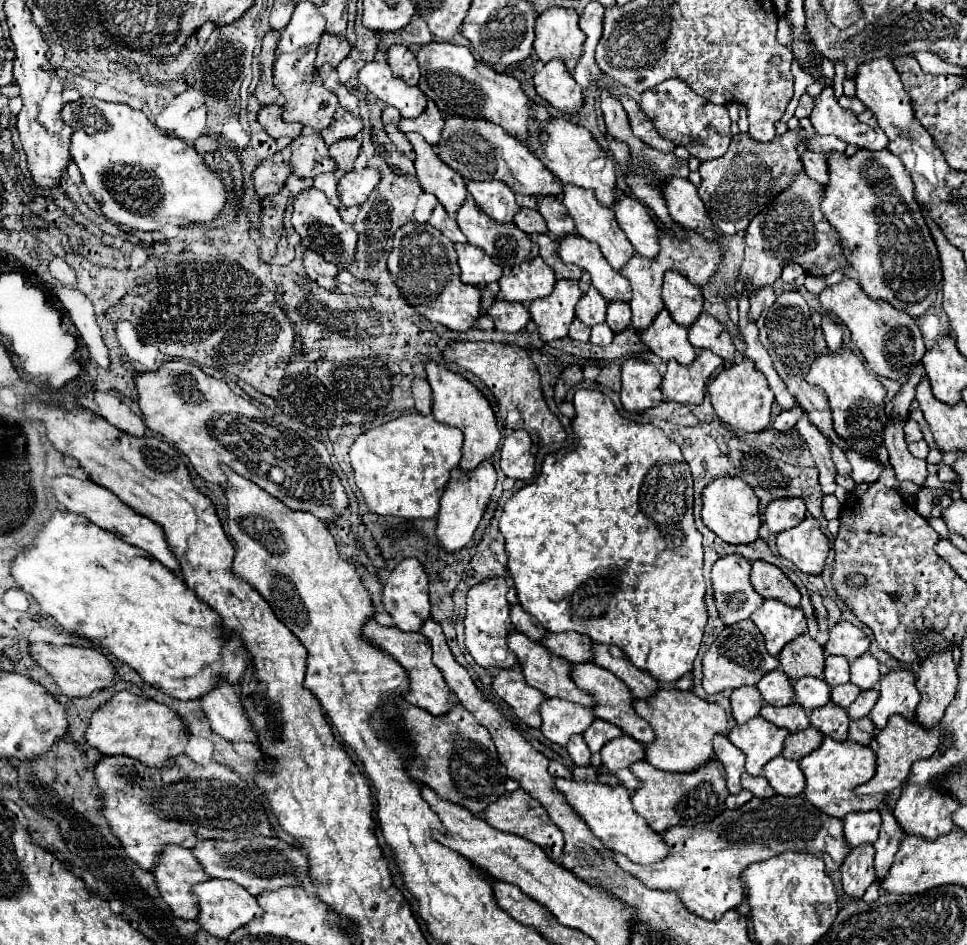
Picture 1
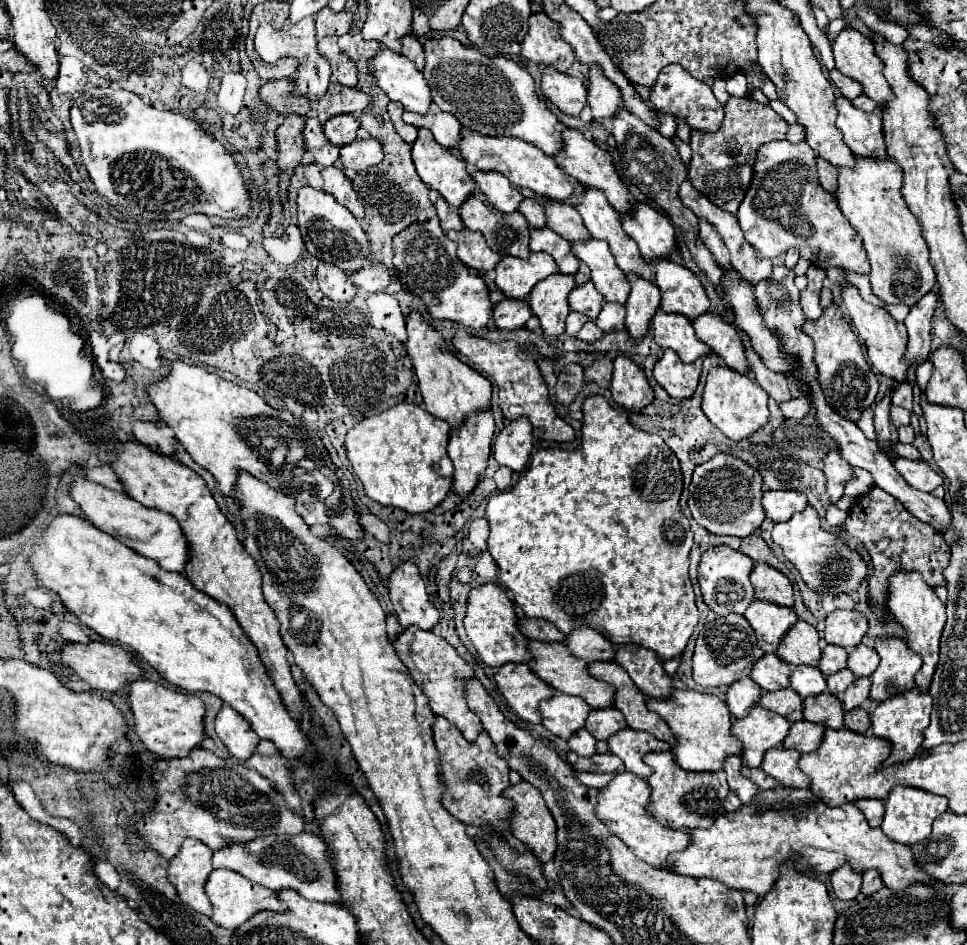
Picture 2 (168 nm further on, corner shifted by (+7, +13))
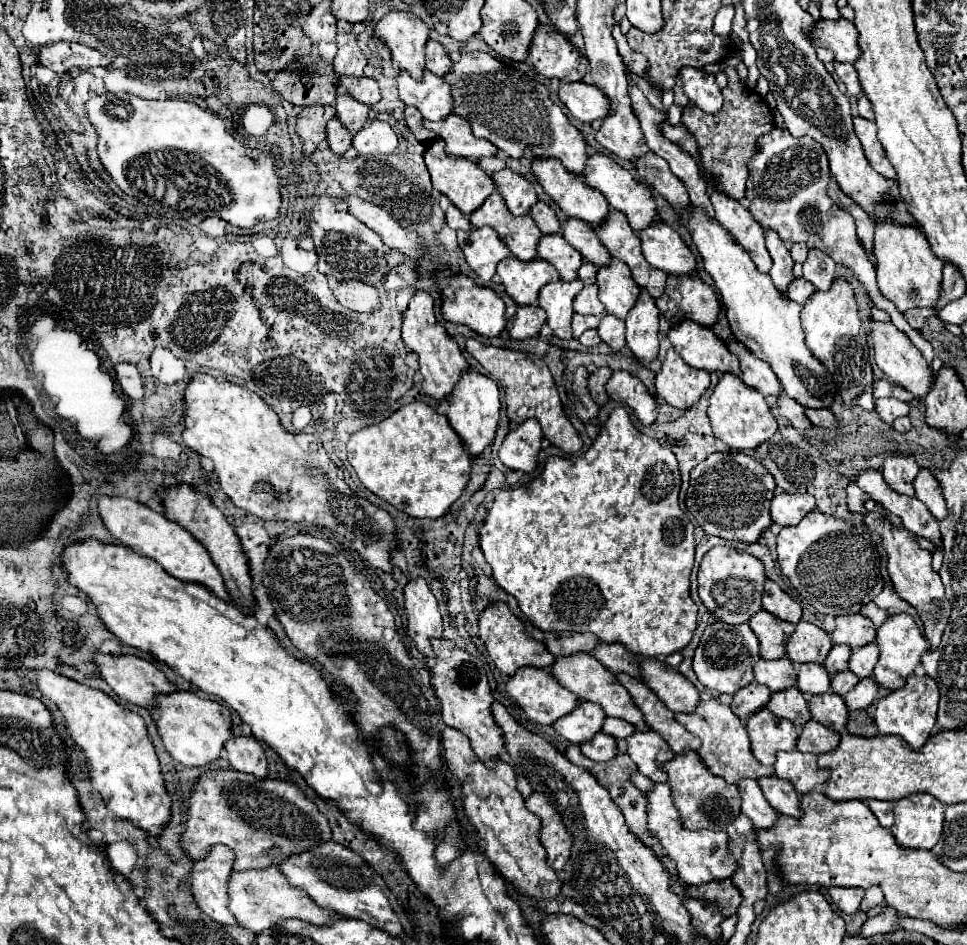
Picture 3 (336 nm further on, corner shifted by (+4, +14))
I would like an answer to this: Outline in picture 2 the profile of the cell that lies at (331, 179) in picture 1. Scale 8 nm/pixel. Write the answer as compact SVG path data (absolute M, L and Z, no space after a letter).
M334 166L322 168L322 178L324 178L324 192L332 194L342 206L346 206L358 220L366 218L366 210L364 204L358 200L356 192L352 190L350 180L344 176L344 172L340 172Z

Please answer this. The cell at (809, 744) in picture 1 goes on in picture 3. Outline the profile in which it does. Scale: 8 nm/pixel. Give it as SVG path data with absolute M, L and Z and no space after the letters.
M807 721L801 729L801 735L797 739L797 749L799 751L807 751L807 753L827 753L833 751L841 741L841 735L835 733L833 729L827 729L825 725L817 723L817 721Z

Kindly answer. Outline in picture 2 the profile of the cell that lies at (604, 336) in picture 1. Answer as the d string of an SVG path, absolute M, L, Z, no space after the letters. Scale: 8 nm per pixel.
M586 322L586 324L580 328L580 332L576 334L576 338L582 340L582 342L594 342L594 340L600 340L602 336L604 336L604 332L598 330L598 326L596 326L594 322Z

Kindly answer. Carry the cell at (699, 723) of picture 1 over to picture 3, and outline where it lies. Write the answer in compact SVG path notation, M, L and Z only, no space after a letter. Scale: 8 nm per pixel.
M707 699L707 701L699 701L697 709L693 713L675 713L675 719L695 737L701 739L701 747L699 747L699 757L701 763L707 765L707 769L717 775L723 777L727 783L737 783L739 779L745 777L765 777L765 775L773 775L773 767L763 767L755 755L751 753L749 747L749 735L747 729L743 725L741 719L737 719L731 711L729 705L721 703L719 699Z

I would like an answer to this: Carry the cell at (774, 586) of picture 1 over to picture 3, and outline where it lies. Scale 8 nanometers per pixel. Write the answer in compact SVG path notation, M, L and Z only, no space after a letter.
M765 579L765 593L763 593L763 609L773 613L783 621L797 623L801 619L801 607L795 599L791 599L775 581Z

